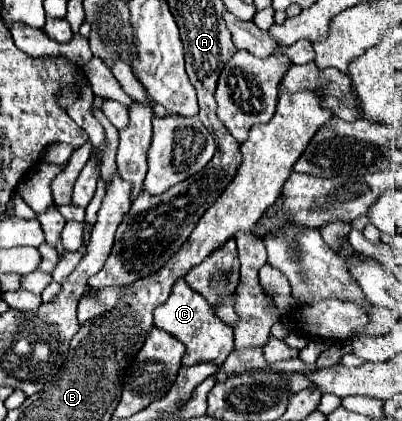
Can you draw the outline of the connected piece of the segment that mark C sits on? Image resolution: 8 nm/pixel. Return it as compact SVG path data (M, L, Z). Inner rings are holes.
M176 280L170 298L154 310L154 324L158 328L166 330L168 334L176 336L186 346L182 366L194 366L194 364L200 364L200 362L212 362L216 366L222 366L224 360L228 358L228 354L234 348L232 328L222 324L214 316L208 300L202 294L188 288L188 284L184 280Z

